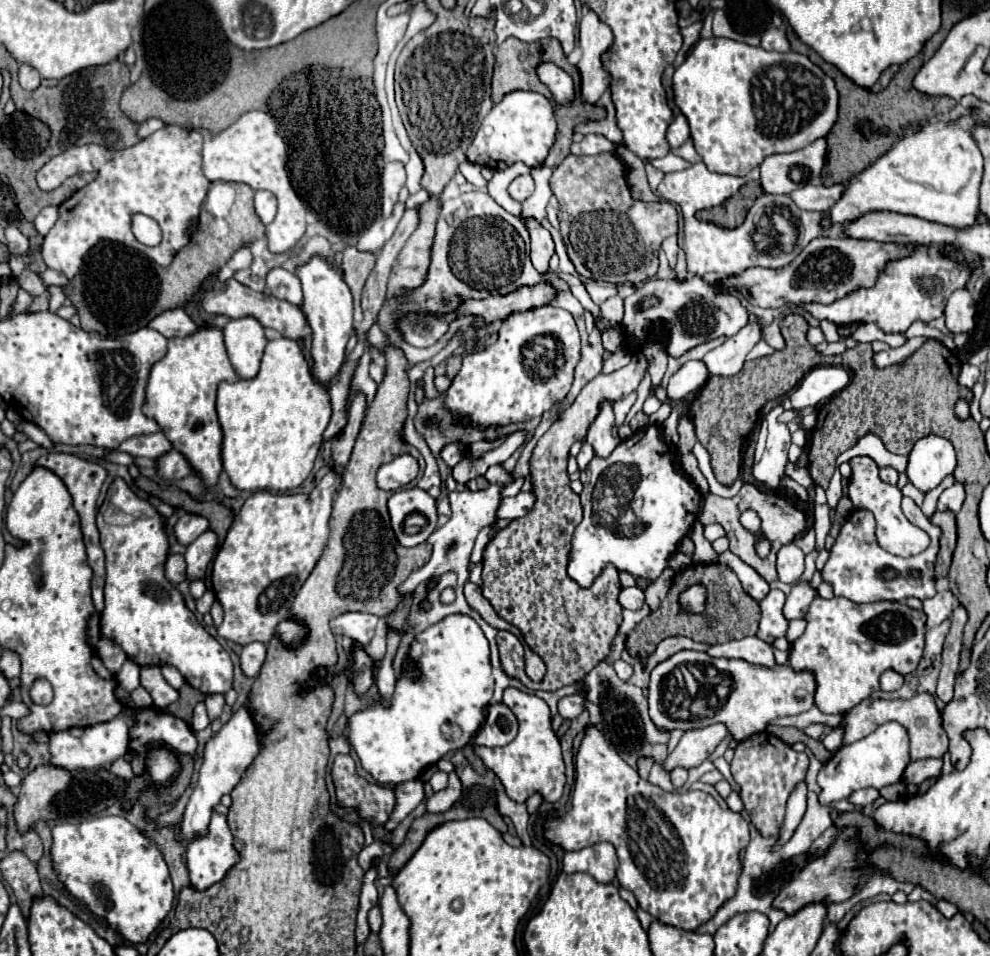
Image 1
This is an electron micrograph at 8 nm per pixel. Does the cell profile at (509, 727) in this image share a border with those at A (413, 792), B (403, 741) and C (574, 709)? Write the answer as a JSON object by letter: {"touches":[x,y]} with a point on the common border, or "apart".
{"A":"apart","B":{"touches":[481,724]},"C":"apart"}

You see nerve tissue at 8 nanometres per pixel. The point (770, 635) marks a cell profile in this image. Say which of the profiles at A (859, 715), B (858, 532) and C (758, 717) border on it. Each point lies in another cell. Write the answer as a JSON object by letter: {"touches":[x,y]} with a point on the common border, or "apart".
{"A":"apart","B":"apart","C":"apart"}

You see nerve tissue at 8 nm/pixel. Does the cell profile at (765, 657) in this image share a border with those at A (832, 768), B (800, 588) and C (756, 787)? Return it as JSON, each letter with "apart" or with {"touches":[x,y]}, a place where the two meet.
{"A":"apart","B":"apart","C":"apart"}

